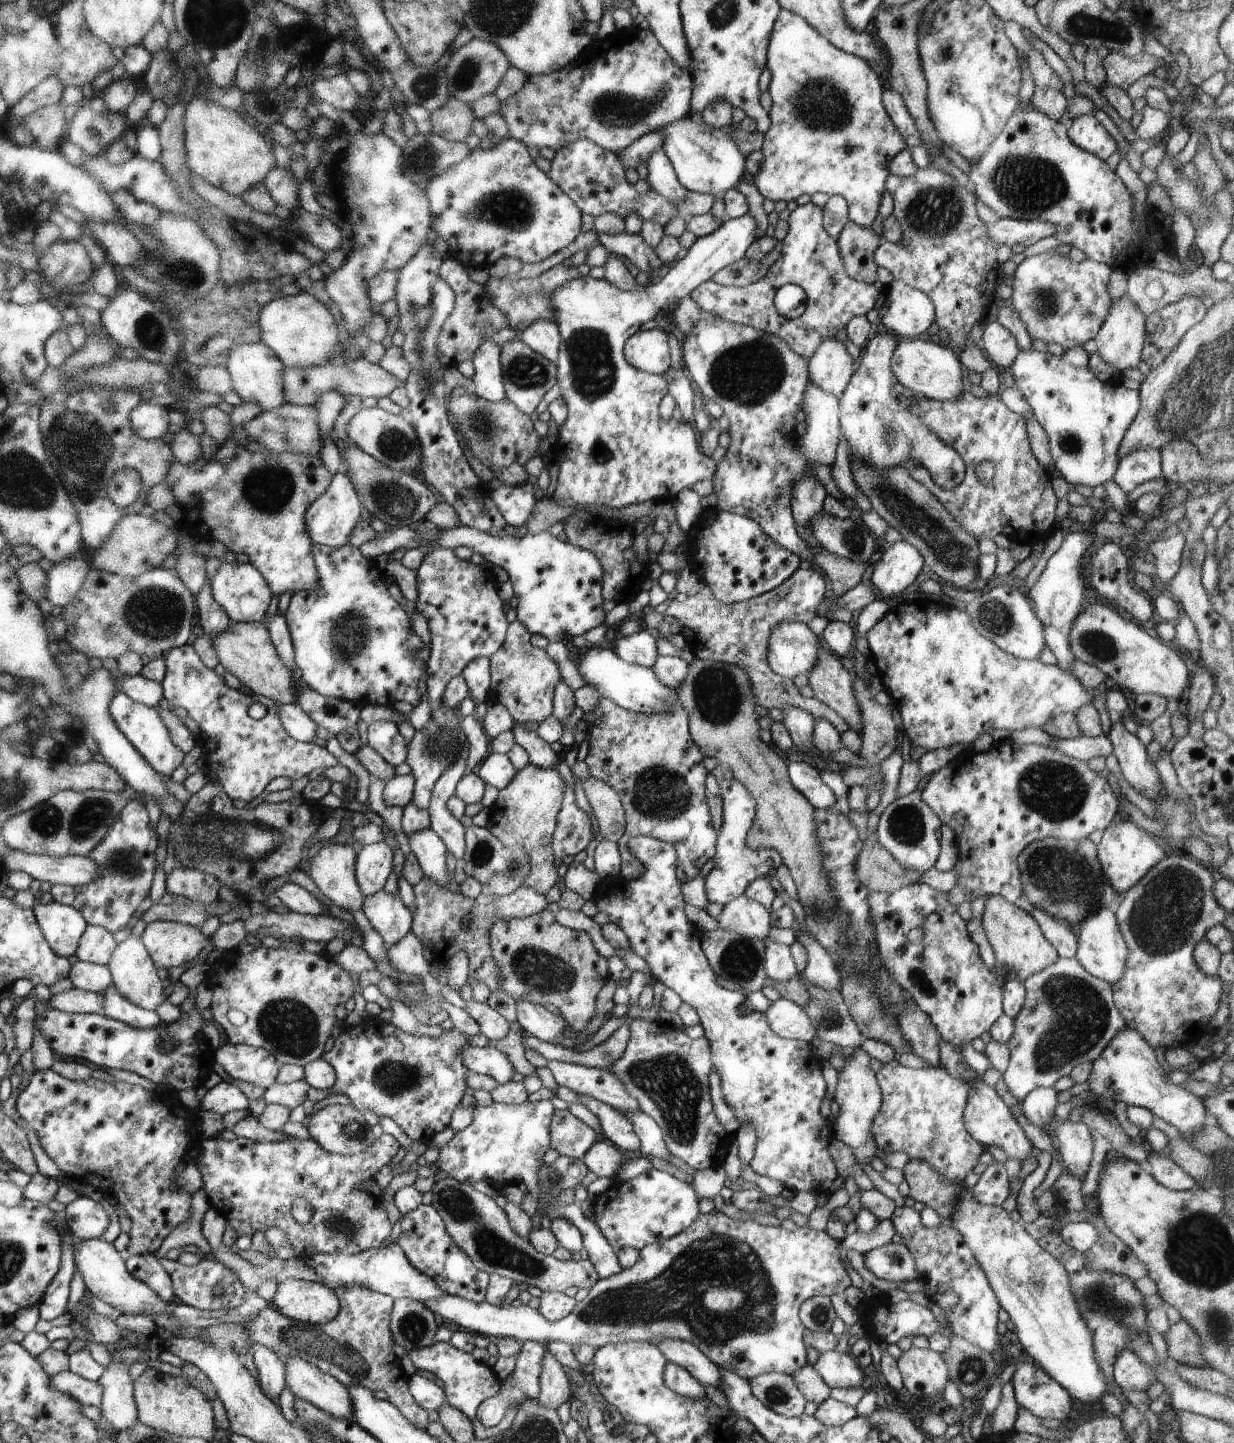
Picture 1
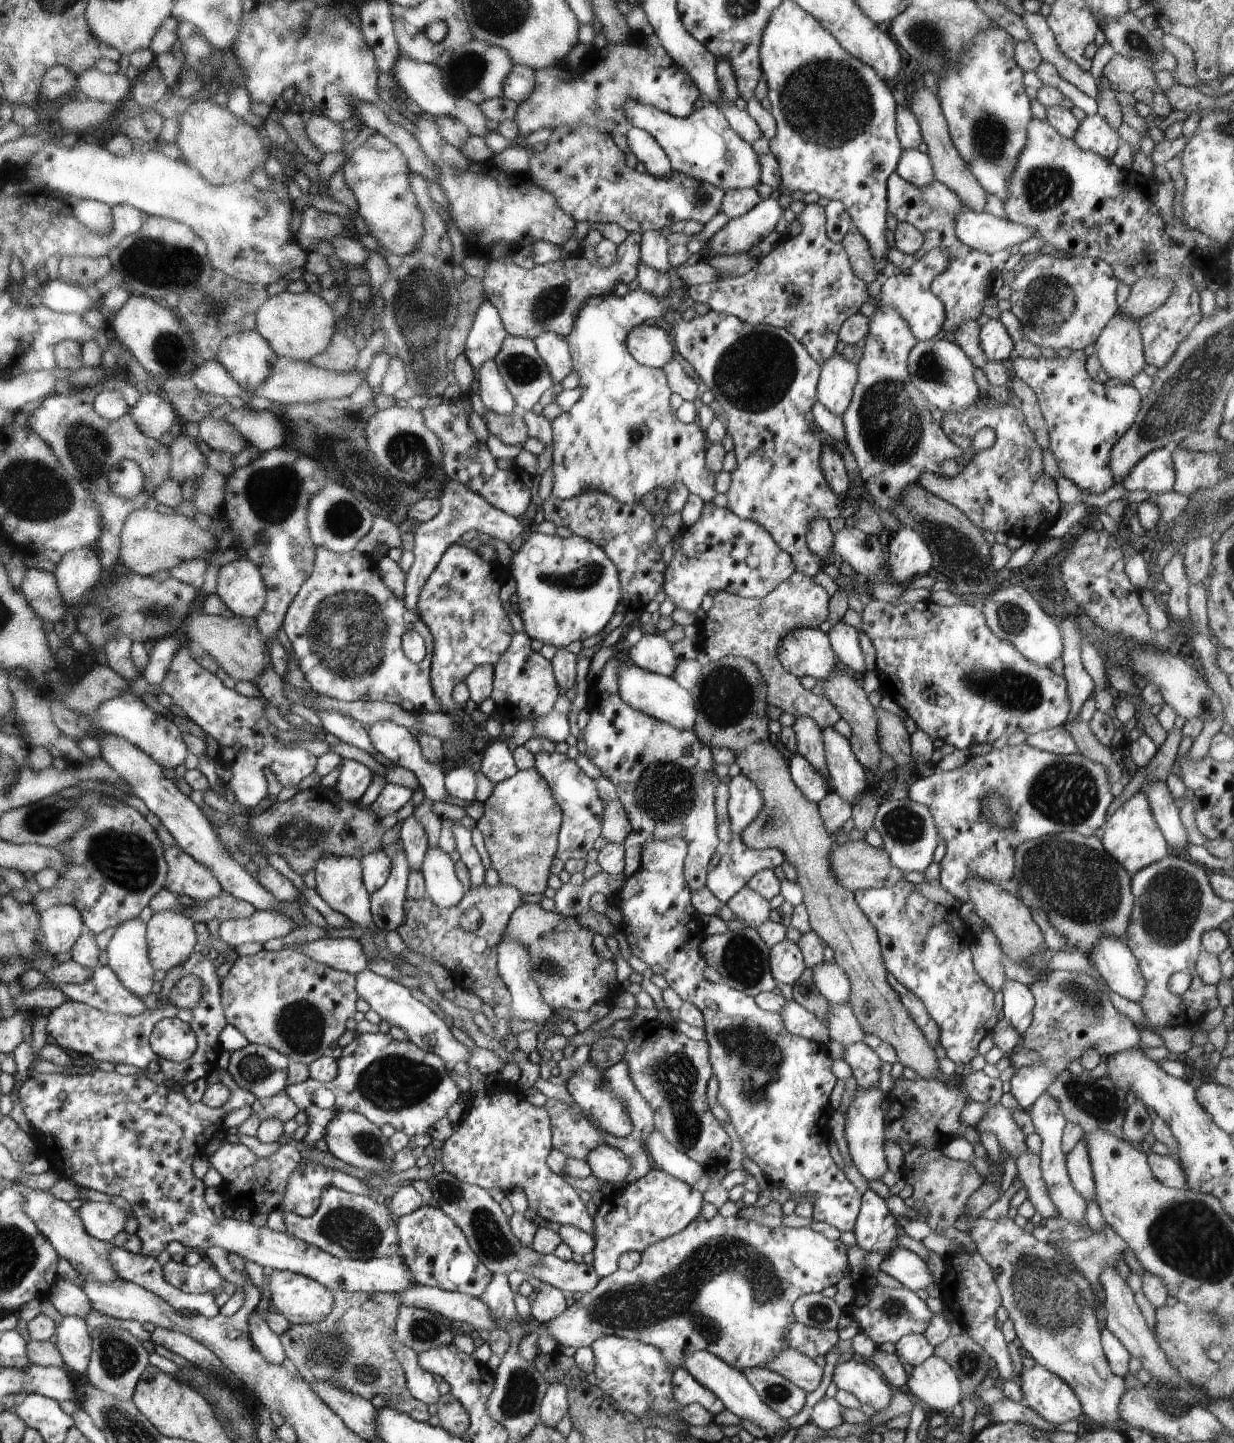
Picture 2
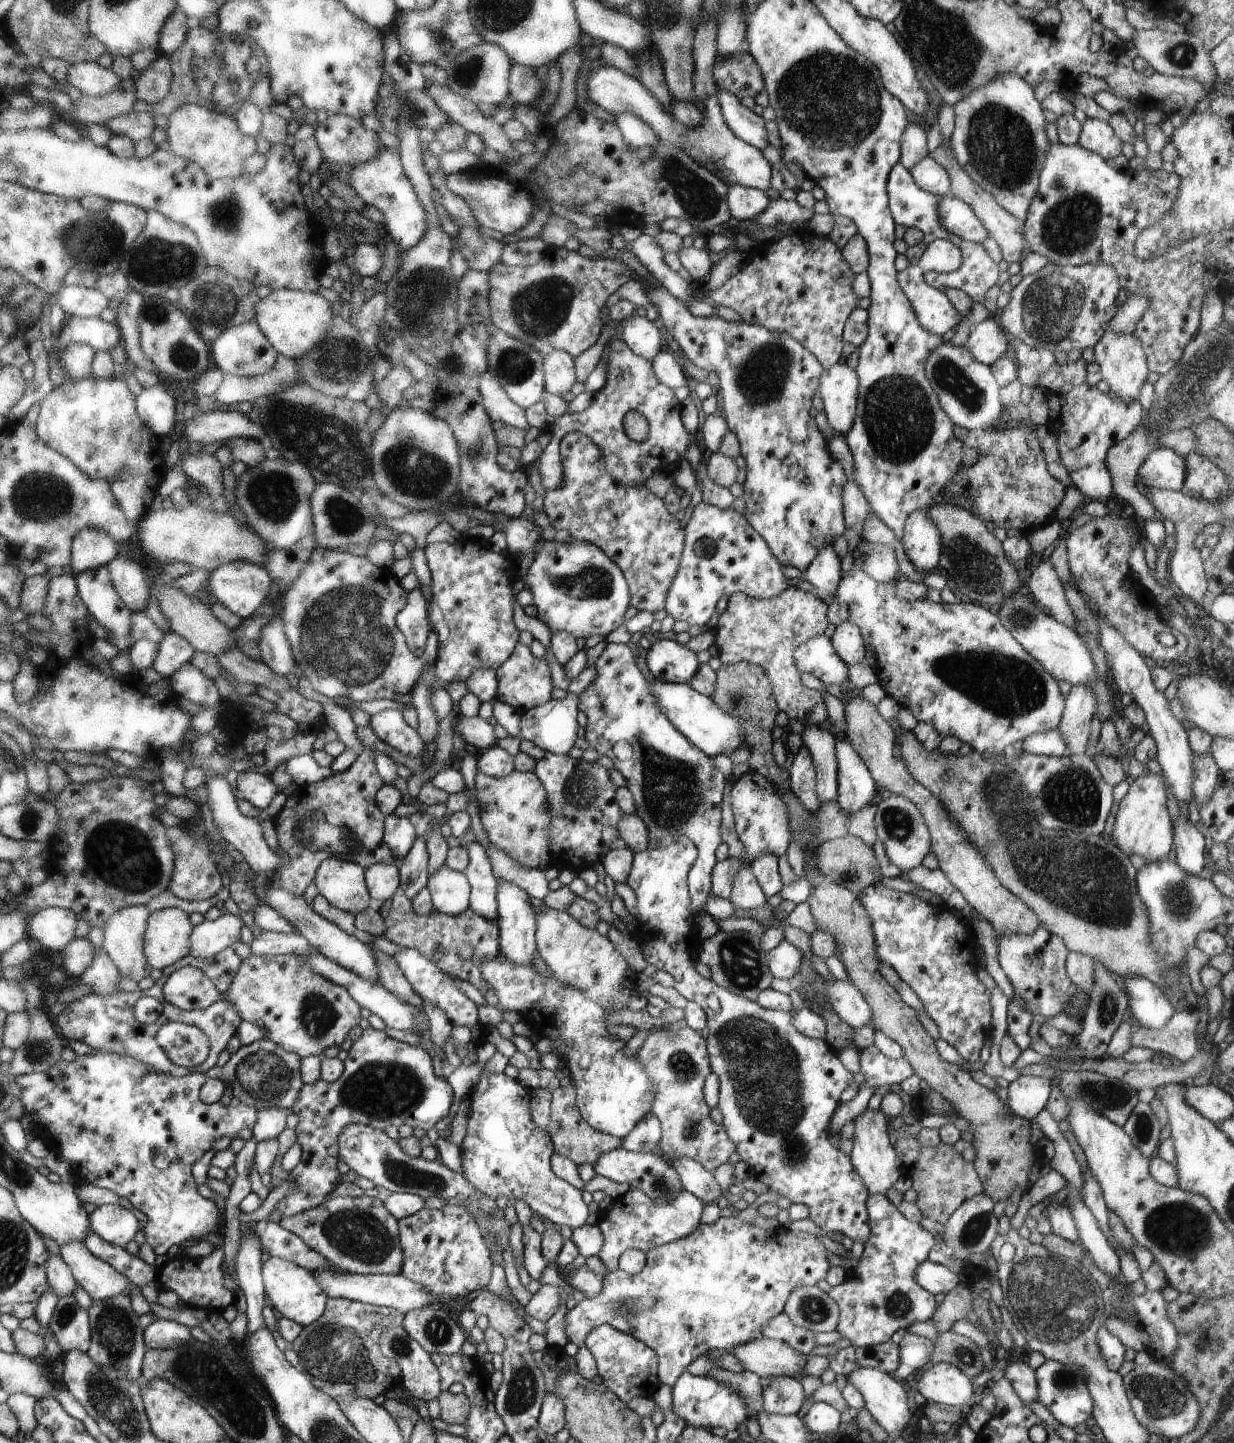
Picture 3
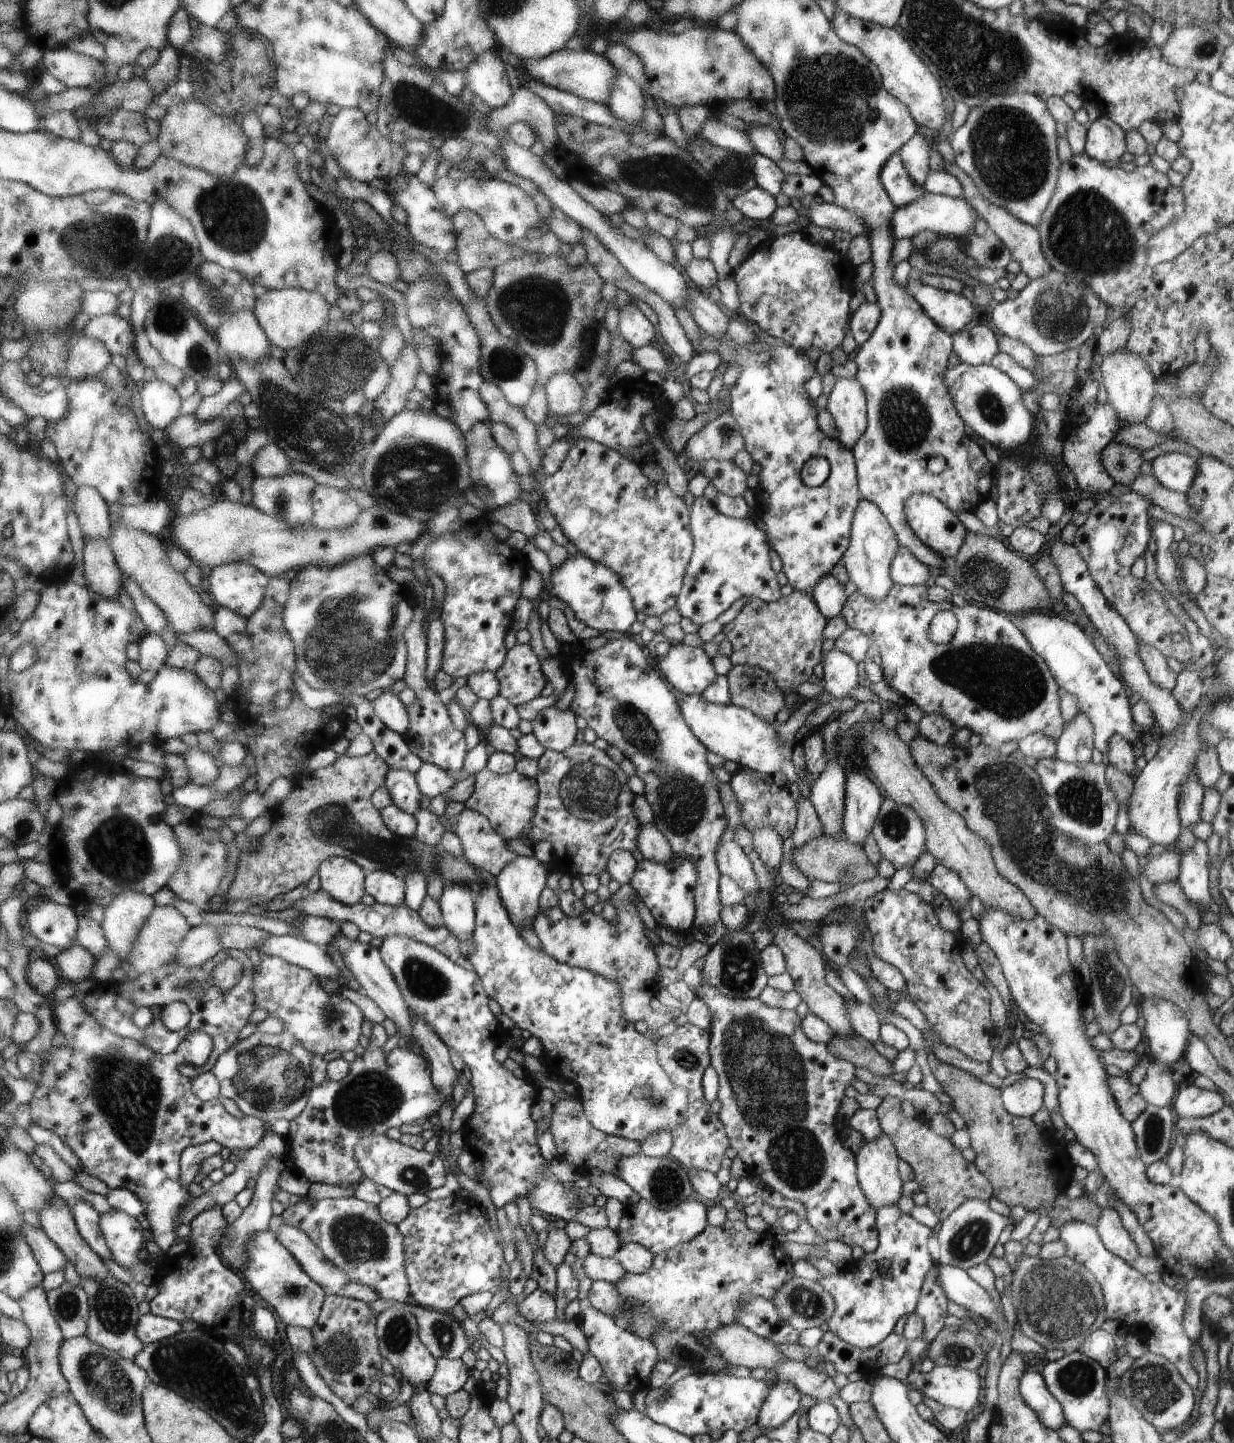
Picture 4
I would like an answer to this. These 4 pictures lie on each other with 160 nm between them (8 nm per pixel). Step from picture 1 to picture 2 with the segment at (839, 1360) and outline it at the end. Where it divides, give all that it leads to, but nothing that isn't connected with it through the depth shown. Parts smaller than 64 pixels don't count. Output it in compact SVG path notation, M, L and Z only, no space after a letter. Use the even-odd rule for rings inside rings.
M852 1355L838 1362L831 1382L836 1384L836 1388L853 1394L862 1404L872 1406L878 1412L889 1405L894 1393L879 1370Z

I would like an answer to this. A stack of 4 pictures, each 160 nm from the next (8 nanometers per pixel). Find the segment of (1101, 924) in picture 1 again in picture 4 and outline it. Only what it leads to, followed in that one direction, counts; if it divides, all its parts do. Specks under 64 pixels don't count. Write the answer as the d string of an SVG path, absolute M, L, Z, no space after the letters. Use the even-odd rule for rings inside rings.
M1152 997L1140 999L1138 1002L1139 1012L1145 1020L1143 1036L1147 1039L1147 1052L1151 1059L1170 1065L1176 1060L1182 1060L1183 1050L1188 1046L1191 1034L1189 1022L1183 1015L1181 1008L1166 999Z

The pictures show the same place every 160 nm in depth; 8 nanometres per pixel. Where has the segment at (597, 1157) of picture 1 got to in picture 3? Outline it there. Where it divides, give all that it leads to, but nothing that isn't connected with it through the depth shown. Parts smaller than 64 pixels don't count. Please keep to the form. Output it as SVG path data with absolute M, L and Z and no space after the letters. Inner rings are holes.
M623 1148L605 1152L593 1164L593 1169L614 1182L620 1184L630 1184L632 1189L644 1191L655 1203L664 1204L674 1200L678 1193L683 1189L678 1173L668 1162L667 1158L659 1152L637 1153L634 1151L625 1151Z

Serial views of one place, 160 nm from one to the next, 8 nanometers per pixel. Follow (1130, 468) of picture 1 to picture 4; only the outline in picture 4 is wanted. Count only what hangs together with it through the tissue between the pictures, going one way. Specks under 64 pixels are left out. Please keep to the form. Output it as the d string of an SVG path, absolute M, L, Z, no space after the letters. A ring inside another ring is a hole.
M1166 452L1152 460L1150 473L1164 488L1186 493L1197 473L1197 460L1183 453Z

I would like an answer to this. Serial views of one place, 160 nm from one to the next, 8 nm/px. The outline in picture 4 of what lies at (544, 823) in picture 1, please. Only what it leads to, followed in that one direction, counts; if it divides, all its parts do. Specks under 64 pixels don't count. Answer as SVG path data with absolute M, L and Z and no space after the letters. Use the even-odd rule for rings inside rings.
M483 768L474 775L473 791L464 803L469 809L483 814L497 833L507 841L520 841L530 848L535 844L532 840L525 840L525 835L531 827L539 795L539 788L535 779L528 778L515 770L503 775L496 774Z

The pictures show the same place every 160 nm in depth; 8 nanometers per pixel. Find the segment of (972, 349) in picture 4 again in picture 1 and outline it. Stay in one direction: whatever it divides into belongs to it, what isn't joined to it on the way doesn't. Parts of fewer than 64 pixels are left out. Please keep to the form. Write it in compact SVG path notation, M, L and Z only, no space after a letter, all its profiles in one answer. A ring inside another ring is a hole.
M998 321L985 325L981 346L994 366L1001 371L1011 367L1021 351L1012 333Z

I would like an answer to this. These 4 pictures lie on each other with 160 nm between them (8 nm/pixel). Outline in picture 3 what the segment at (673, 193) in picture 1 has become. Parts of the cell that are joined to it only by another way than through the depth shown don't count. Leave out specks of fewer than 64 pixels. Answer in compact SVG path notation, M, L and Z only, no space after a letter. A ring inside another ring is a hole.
M620 113L615 117L616 125L620 129L625 143L632 150L636 151L638 148L648 146L654 152L658 148L660 140L647 122L630 113Z

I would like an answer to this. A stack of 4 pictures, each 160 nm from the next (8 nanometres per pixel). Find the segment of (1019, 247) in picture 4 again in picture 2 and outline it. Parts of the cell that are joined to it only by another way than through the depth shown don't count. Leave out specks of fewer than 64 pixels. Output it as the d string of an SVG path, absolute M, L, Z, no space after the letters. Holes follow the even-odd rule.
M914 88L911 98L912 111L920 122L924 144L928 146L927 155L933 164L934 176L938 182L951 188L964 201L971 211L983 211L986 206L986 191L969 171L968 165L956 150L949 135L948 125L942 114L939 98L928 88Z

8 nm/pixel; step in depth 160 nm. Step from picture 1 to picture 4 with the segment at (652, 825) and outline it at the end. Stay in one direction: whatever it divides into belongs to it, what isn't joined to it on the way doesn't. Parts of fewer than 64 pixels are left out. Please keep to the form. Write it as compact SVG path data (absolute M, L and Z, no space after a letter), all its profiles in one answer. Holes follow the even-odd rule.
M636 637L610 639L606 642L606 644L604 644L604 646L596 649L595 651L585 650L579 645L572 646L568 652L562 651L560 659L565 663L566 668L568 669L569 680L571 682L576 682L577 692L574 700L571 702L572 706L570 706L570 708L572 708L577 716L583 716L586 719L587 727L592 728L592 730L596 732L597 738L604 738L610 746L616 746L625 758L628 758L628 760L632 762L632 764L636 767L637 776L642 778L644 781L645 788L643 795L648 801L648 804L652 807L654 813L653 824L660 832L662 832L662 834L664 834L676 855L690 857L694 861L696 870L698 871L698 878L694 887L695 917L694 924L691 925L690 934L695 940L699 940L700 942L707 944L709 948L714 946L714 944L724 937L728 931L721 919L723 904L719 899L719 878L722 872L720 872L717 865L716 851L718 845L721 843L720 840L722 838L722 834L724 834L724 832L726 832L726 828L730 828L730 826L725 815L725 808L720 800L718 778L716 777L716 773L712 770L713 768L708 766L708 762L706 761L707 748L694 736L694 733L686 724L679 707L678 698L674 696L674 692L670 692L668 681L664 680L664 678L662 678L662 676L660 676L660 674L651 667L648 653Z

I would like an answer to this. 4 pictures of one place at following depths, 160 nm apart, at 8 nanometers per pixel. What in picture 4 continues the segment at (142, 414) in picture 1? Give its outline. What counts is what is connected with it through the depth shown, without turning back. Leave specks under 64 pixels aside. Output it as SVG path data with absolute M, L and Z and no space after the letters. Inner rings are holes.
M160 379L146 381L140 393L142 414L152 428L167 430L181 414L182 398L178 391Z

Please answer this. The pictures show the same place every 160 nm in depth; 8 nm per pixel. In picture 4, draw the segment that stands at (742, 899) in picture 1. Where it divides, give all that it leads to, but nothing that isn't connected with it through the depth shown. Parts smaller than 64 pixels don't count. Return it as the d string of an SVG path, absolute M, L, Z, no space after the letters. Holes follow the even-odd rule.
M734 841L720 843L716 851L716 858L720 872L737 882L746 896L762 891L750 859Z

